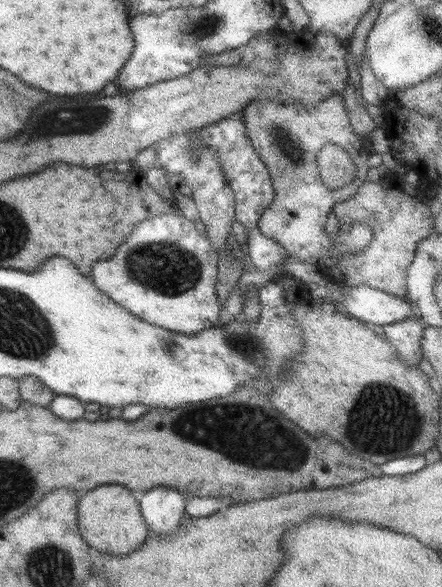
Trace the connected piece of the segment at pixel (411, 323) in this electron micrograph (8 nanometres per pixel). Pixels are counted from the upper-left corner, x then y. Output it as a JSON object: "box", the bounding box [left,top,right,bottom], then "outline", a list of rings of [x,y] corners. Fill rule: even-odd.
{"box":[382,315,425,367],"outline":[[[416,315],[403,318],[392,324],[382,325],[384,336],[396,349],[401,361],[407,367],[418,366],[421,359],[421,346],[425,325]]]}

